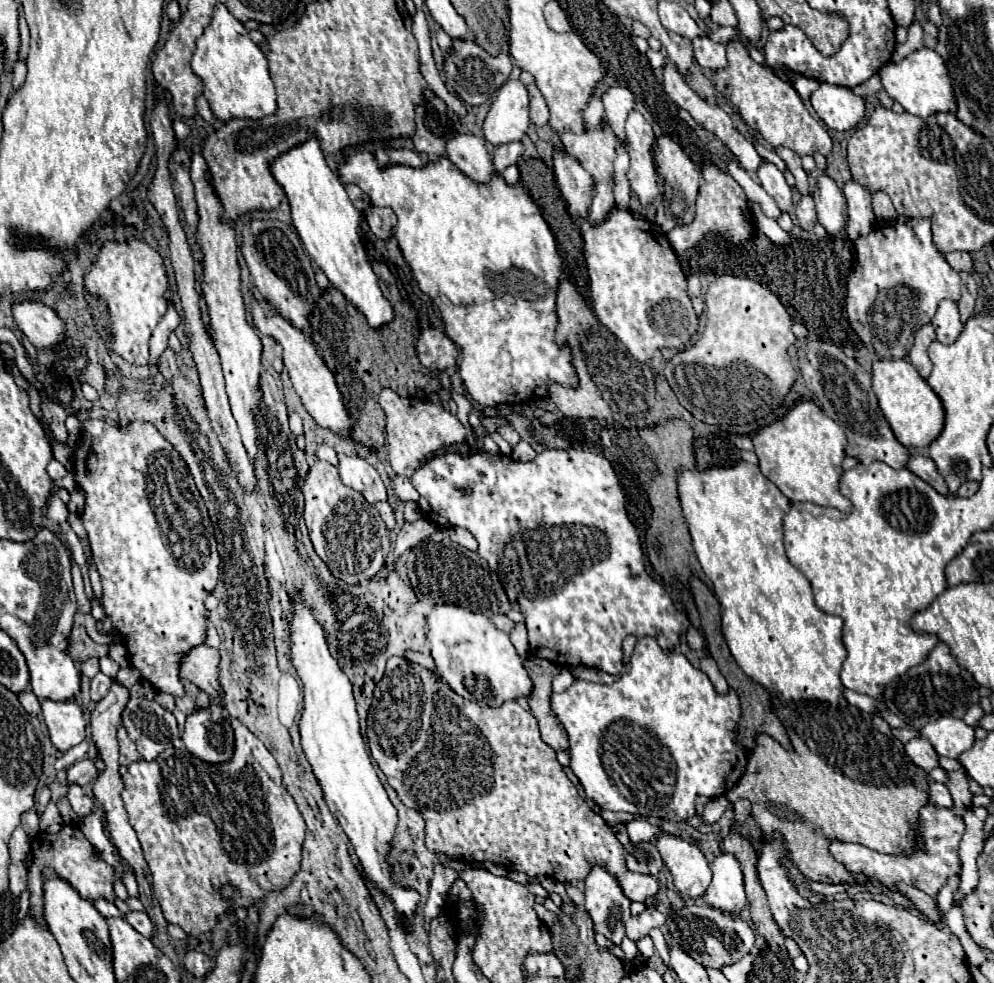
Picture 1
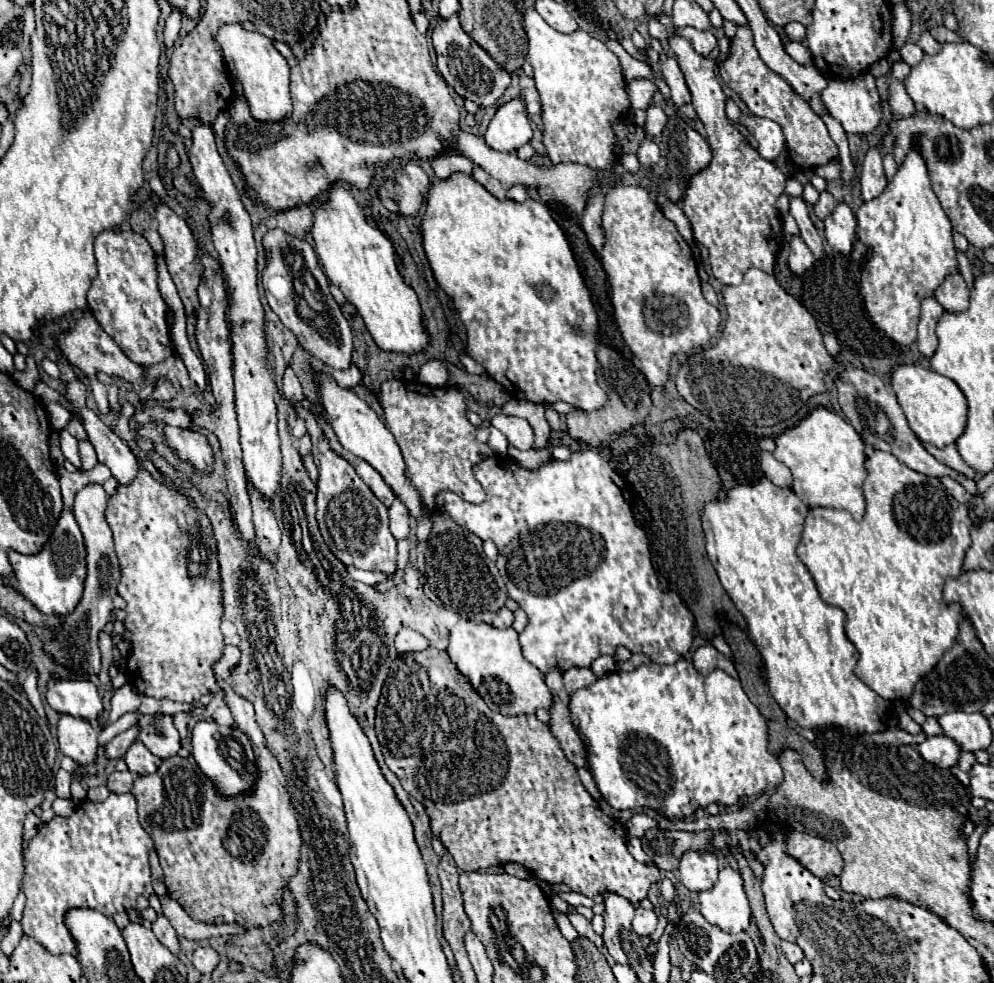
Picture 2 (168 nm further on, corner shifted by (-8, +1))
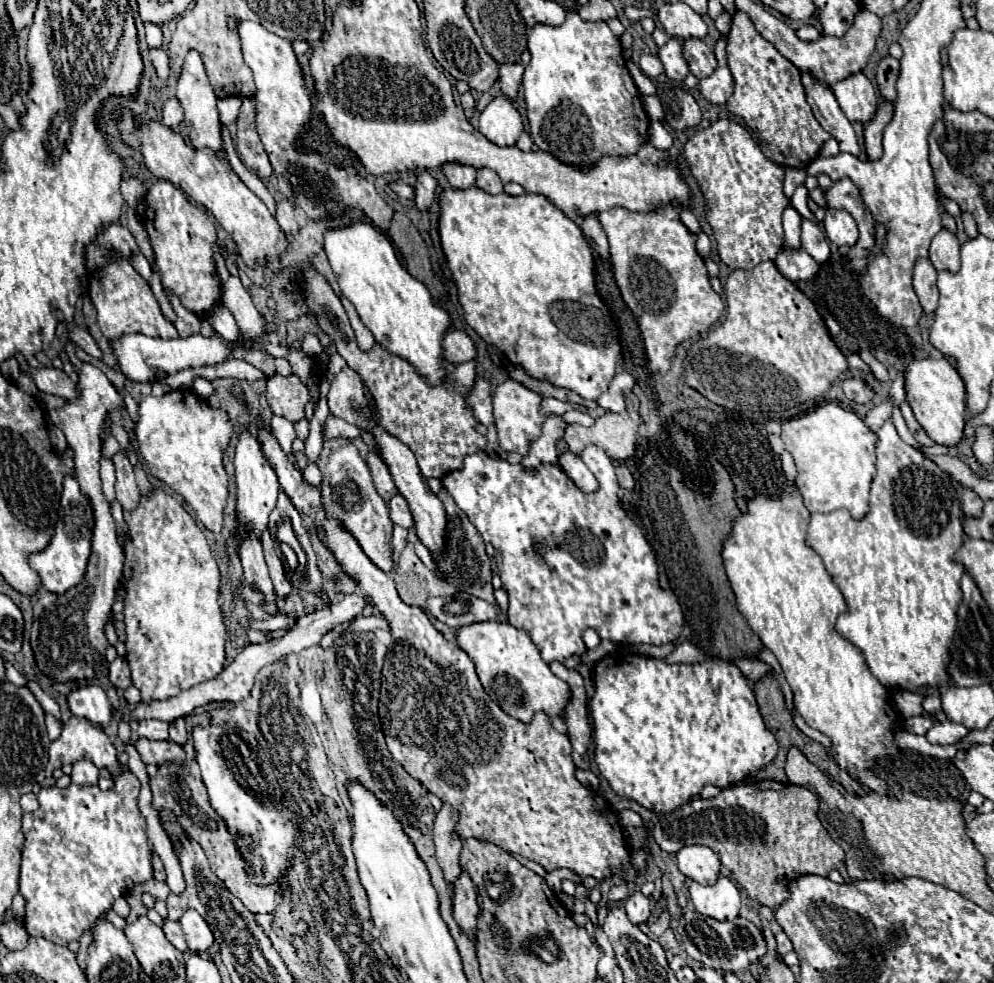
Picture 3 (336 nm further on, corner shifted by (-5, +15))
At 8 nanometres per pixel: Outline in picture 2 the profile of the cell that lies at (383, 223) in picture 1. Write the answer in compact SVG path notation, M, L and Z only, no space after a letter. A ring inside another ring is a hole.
M410 162L396 172L396 202L402 216L418 216L428 186L430 180L416 162Z

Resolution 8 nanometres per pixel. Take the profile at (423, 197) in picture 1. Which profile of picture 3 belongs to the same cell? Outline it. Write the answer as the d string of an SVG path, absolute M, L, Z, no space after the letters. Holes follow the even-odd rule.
M477 186L467 190L449 188L439 194L439 240L447 268L459 290L465 322L487 344L497 346L511 364L523 366L531 378L573 390L581 398L597 400L609 388L617 372L617 360L621 358L617 326L597 296L591 248L579 226L557 206L541 194L509 196L503 192L493 196L481 192ZM553 320L573 320L573 338Z

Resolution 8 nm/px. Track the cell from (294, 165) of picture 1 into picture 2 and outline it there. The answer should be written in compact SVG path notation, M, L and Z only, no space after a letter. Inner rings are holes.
M332 186L328 200L314 214L312 238L326 276L354 304L378 348L396 354L424 352L430 336L422 322L420 300L398 272L392 242L378 228L366 224L364 212L348 190Z

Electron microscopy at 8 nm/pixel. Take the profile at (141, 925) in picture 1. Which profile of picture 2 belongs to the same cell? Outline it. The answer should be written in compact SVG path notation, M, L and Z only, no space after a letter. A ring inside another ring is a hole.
M158 916L158 920L152 922L152 932L156 934L156 938L158 938L174 956L180 954L178 934L176 934L176 930L172 928L172 924L170 924L164 916Z

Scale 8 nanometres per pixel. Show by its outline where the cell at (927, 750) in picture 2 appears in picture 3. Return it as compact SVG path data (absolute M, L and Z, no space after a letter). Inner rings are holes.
M947 720L947 722L937 722L937 724L933 724L933 726L927 730L925 738L927 738L931 744L949 746L949 744L959 742L967 732L969 732L969 730L967 730L965 726Z

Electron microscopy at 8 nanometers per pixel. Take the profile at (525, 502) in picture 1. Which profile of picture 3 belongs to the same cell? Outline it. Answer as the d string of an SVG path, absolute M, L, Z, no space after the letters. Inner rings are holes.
M589 444L581 456L599 482L599 488L591 494L581 492L559 464L541 464L527 470L523 464L491 458L487 452L465 456L465 466L441 480L443 488L469 516L483 540L493 544L497 570L509 594L509 622L529 634L545 662L563 662L573 654L583 654L583 632L587 628L593 628L601 638L609 638L615 644L655 646L675 642L683 628L683 610L675 594L659 586L653 550L617 496L615 462L595 444Z

